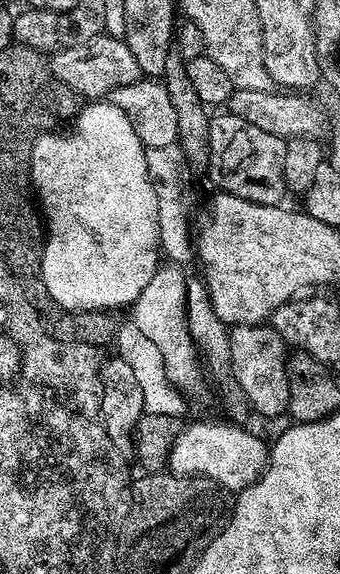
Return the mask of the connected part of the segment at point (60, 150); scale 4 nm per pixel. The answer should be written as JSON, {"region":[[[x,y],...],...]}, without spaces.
{"region":[[[90,102],[73,117],[72,123],[65,130],[51,130],[40,134],[32,146],[30,159],[30,183],[36,193],[37,203],[40,205],[41,215],[44,217],[44,243],[42,246],[42,264],[46,267],[46,282],[50,291],[57,296],[61,305],[70,308],[87,308],[90,310],[119,310],[125,306],[133,305],[140,298],[152,276],[156,274],[160,265],[160,241],[158,238],[158,189],[154,177],[148,170],[146,161],[147,149],[142,142],[132,122],[124,114],[124,110],[117,108],[113,102]]]}

